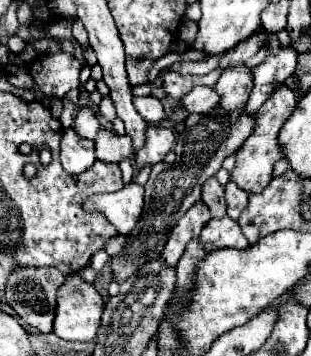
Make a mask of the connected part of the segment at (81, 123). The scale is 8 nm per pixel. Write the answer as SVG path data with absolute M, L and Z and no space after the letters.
M85 106L77 112L75 120L73 120L73 130L81 136L81 138L87 138L87 140L95 140L97 136L97 130L99 130L99 120L95 116L95 112Z

